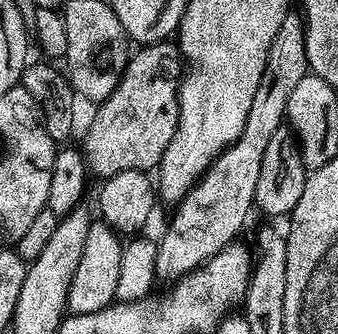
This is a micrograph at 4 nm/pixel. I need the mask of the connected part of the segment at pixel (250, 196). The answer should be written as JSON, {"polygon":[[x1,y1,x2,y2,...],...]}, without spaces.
{"polygon":[[283,30,278,42,270,50,266,72,260,81,260,89,256,89,252,113,248,113,244,133,240,133,240,137,231,147,221,151,208,170,199,177,198,182,179,198,182,200,179,201,162,240,159,238,156,243,158,252,154,274,159,280,181,279,239,238,238,234,250,215,250,206,253,208,256,203,268,141,272,141,272,133,276,133,276,129,284,125,286,106,288,97,292,97,292,89,296,89,300,77,308,73,305,38,299,32,297,35,290,30]]}

